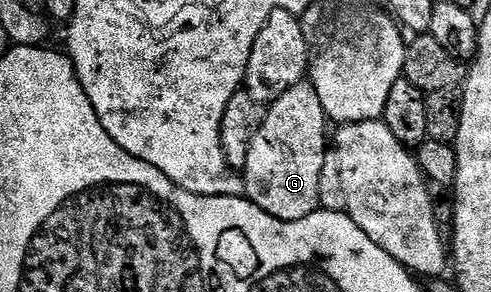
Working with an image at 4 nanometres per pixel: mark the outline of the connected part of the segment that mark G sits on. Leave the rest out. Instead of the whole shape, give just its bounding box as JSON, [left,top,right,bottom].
[244,82,328,222]

